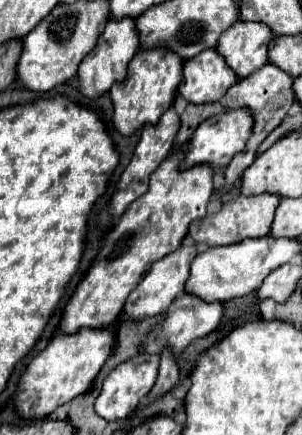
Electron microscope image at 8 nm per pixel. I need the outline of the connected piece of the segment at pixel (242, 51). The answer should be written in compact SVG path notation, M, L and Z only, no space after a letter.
M237 21L219 37L215 49L225 57L229 69L233 69L239 79L245 79L267 63L267 49L273 37L275 33L263 23Z

